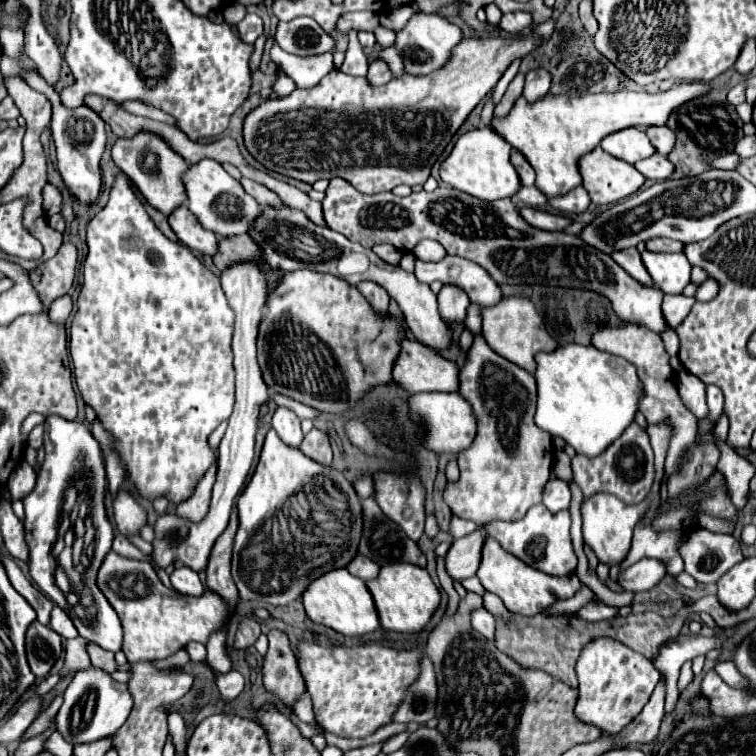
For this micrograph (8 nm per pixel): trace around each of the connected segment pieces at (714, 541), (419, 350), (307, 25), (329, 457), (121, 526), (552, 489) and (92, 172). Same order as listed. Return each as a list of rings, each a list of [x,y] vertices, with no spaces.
[[[705,529],[695,531],[683,547],[679,547],[685,571],[695,577],[697,583],[717,583],[735,563],[743,559],[741,545],[733,535],[709,533]]]
[[[411,339],[401,341],[401,353],[395,359],[393,381],[409,395],[423,391],[457,391],[459,367],[439,357],[429,347],[417,347]]]
[[[297,17],[287,23],[279,23],[275,39],[283,51],[295,55],[319,55],[333,49],[335,41],[313,19]]]
[[[311,429],[305,437],[303,443],[299,445],[299,449],[311,457],[313,461],[321,463],[321,465],[331,465],[333,461],[333,451],[331,451],[331,443],[329,443],[329,435],[319,431],[319,429]]]
[[[129,491],[117,493],[115,503],[113,503],[113,515],[115,515],[119,533],[123,533],[125,537],[139,533],[141,525],[145,525],[145,521],[147,521],[145,509],[137,503],[135,495]]]
[[[555,479],[555,481],[549,481],[545,491],[543,491],[543,503],[549,511],[563,511],[569,507],[569,501],[571,501],[571,491],[567,487],[565,481],[561,479]]]
[[[27,75],[29,79],[29,86],[36,91],[43,93],[52,104],[52,118],[51,118],[51,131],[53,131],[53,141],[55,141],[55,147],[57,147],[57,167],[59,167],[59,173],[67,185],[67,189],[81,201],[81,203],[91,203],[95,201],[95,197],[99,195],[99,187],[101,187],[101,169],[99,169],[99,161],[101,161],[101,155],[105,151],[105,141],[107,141],[107,135],[105,135],[105,121],[95,115],[95,111],[91,111],[87,105],[83,107],[63,107],[61,101],[59,101],[59,95],[55,91],[53,86],[41,81],[41,77],[33,75]]]

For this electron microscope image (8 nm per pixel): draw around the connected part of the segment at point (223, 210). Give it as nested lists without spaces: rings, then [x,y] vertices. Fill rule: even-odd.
[[[203,159],[183,173],[183,183],[187,191],[187,207],[197,215],[201,225],[213,231],[217,237],[247,233],[253,219],[259,215],[257,201],[245,193],[241,183],[233,179],[217,161]]]

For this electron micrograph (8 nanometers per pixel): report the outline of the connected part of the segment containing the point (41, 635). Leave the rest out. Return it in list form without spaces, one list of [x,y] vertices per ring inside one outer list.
[[[33,621],[27,629],[27,641],[25,641],[27,661],[35,677],[45,677],[51,667],[55,665],[55,659],[63,653],[63,639],[57,635],[51,627],[41,625],[39,621]]]

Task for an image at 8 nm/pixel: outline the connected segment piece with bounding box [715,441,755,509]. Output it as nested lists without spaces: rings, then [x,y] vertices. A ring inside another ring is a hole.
[[[715,441],[719,451],[721,451],[721,459],[717,465],[717,471],[725,477],[729,491],[731,491],[731,501],[737,509],[742,509],[747,503],[747,491],[749,491],[749,481],[755,475],[755,467],[739,457],[731,447],[727,447],[725,441]]]

